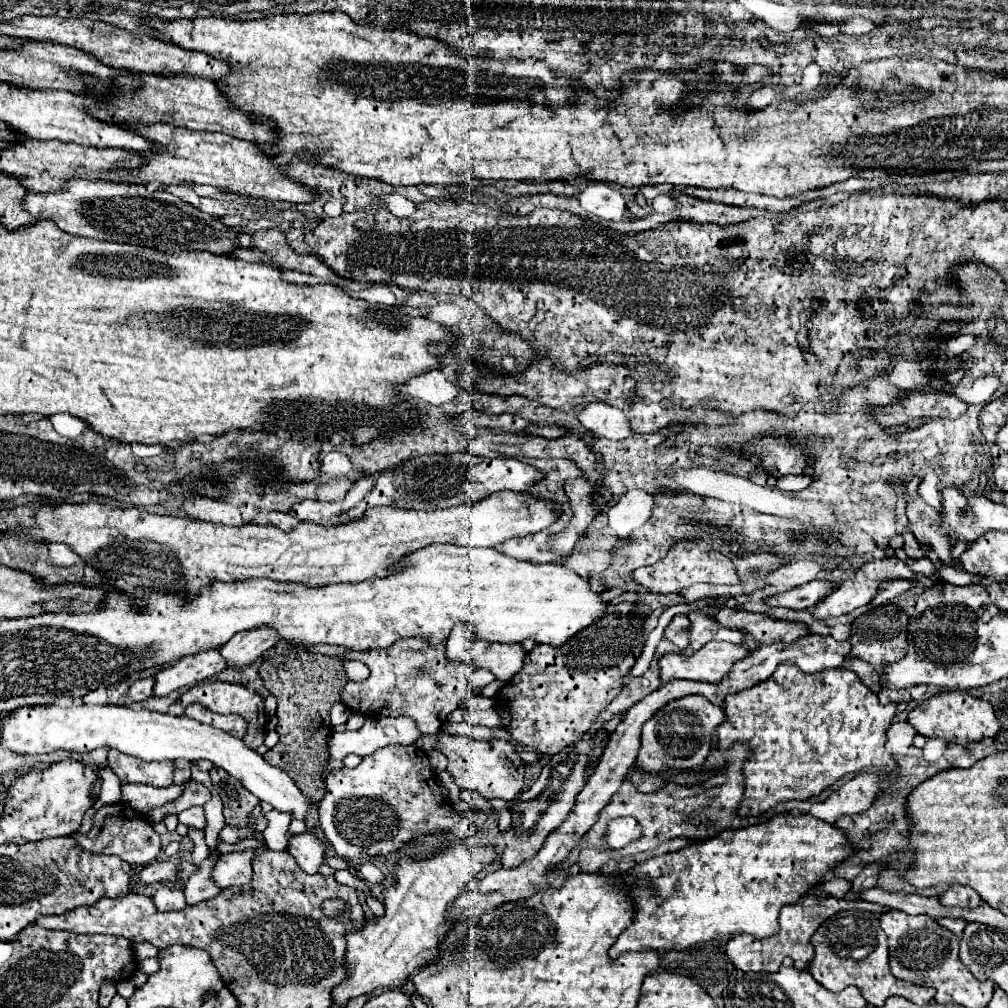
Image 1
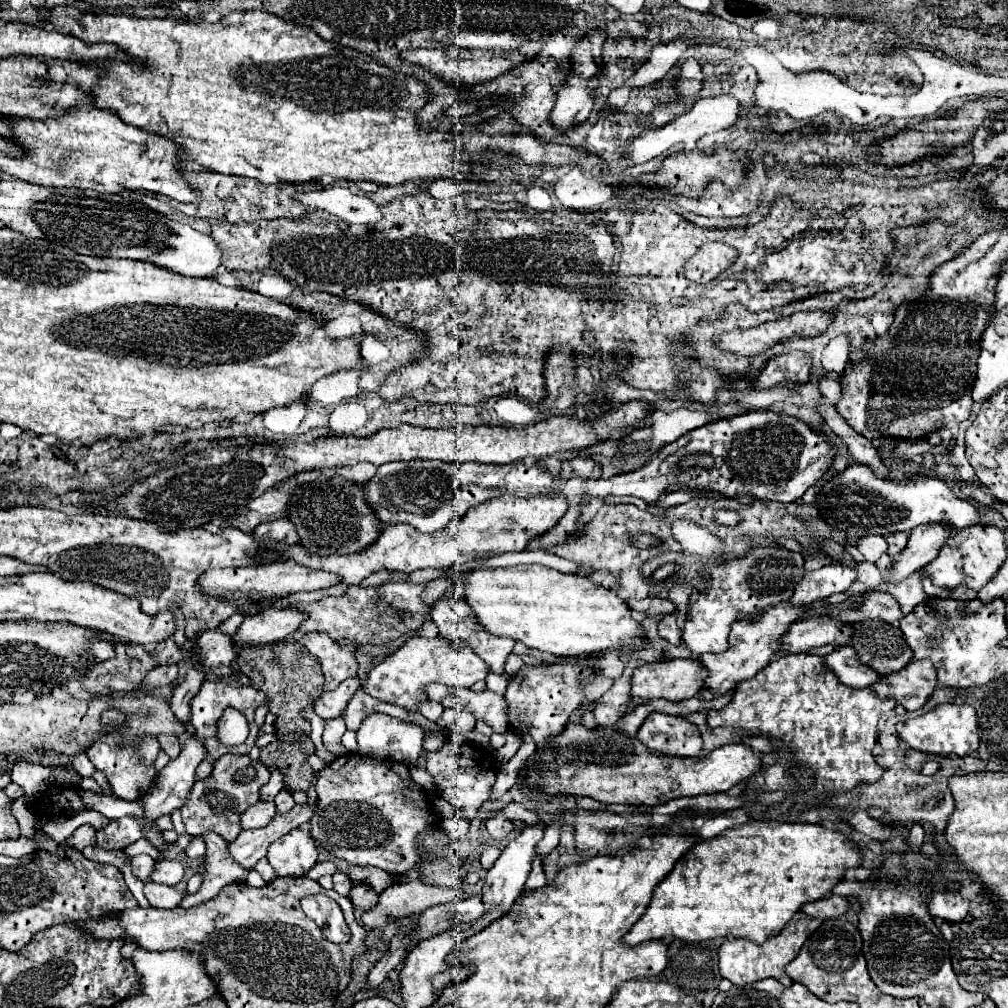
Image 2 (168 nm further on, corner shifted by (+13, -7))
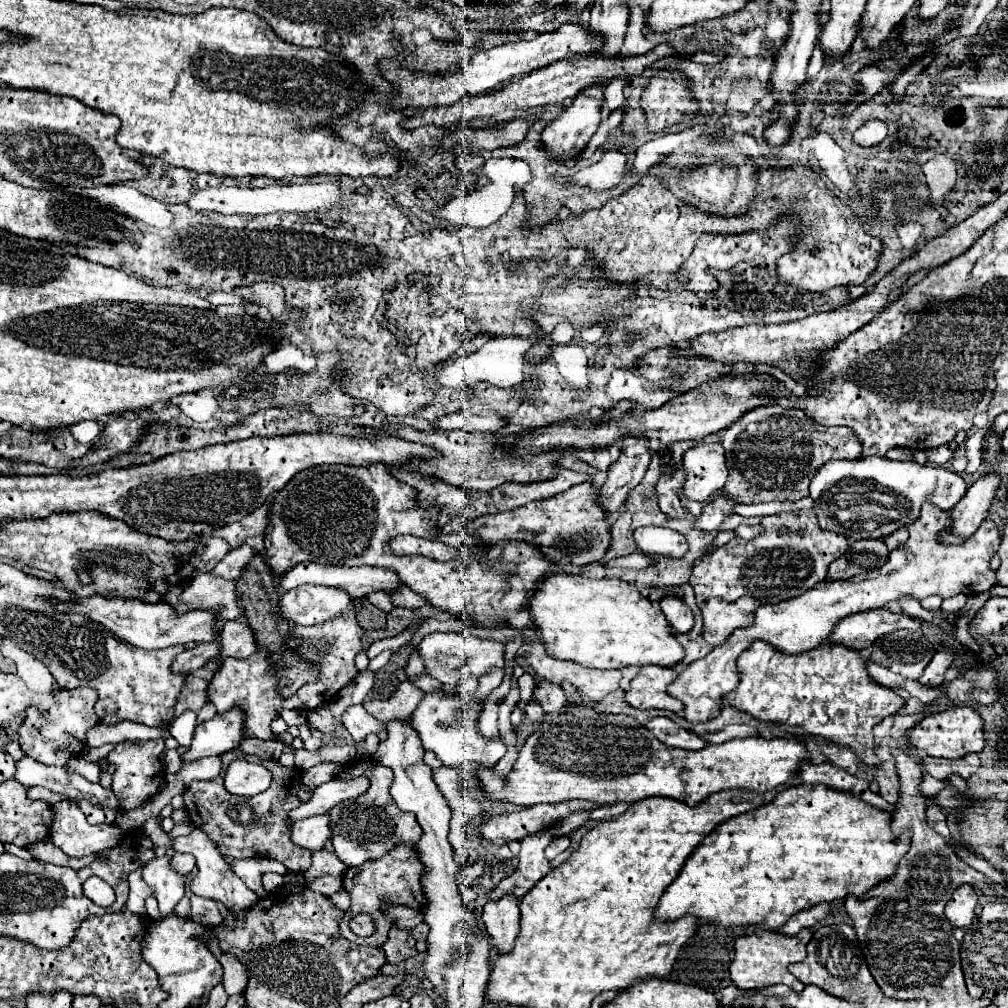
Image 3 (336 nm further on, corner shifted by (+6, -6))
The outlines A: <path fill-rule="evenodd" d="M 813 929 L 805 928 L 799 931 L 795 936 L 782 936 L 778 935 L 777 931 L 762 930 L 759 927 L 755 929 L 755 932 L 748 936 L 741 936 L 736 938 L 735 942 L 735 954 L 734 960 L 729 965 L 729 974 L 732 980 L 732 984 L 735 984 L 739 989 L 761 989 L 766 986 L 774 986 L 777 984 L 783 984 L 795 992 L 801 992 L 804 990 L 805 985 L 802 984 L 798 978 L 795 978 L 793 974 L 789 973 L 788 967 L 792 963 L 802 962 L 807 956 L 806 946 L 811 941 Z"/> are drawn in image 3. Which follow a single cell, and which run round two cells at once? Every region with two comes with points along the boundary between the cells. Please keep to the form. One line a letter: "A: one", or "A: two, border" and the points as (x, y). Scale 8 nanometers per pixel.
A: one

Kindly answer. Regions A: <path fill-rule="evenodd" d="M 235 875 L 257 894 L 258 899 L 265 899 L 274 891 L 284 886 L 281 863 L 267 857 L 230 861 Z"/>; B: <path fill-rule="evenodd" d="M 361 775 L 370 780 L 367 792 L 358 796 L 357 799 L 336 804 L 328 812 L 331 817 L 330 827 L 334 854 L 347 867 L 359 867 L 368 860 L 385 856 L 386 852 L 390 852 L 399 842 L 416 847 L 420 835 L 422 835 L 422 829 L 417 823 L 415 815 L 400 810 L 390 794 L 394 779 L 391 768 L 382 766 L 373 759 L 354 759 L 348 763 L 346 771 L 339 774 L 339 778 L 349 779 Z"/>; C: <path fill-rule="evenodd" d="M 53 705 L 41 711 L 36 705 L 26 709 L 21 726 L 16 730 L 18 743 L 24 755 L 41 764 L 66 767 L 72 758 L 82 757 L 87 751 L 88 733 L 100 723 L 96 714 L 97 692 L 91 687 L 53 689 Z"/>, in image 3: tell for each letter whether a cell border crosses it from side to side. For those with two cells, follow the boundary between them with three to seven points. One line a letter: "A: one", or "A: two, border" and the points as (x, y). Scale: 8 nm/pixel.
A: two, border (278, 874), (267, 872), (261, 878), (261, 883), (268, 893)
B: one
C: one

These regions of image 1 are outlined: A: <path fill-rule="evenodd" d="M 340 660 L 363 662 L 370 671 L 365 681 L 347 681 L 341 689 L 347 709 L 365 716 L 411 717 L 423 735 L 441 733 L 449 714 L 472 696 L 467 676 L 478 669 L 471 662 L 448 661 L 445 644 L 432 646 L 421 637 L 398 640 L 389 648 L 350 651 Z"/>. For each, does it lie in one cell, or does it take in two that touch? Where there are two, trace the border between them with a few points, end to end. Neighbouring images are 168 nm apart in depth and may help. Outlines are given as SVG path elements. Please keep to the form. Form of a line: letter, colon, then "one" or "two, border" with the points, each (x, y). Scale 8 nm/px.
A: one

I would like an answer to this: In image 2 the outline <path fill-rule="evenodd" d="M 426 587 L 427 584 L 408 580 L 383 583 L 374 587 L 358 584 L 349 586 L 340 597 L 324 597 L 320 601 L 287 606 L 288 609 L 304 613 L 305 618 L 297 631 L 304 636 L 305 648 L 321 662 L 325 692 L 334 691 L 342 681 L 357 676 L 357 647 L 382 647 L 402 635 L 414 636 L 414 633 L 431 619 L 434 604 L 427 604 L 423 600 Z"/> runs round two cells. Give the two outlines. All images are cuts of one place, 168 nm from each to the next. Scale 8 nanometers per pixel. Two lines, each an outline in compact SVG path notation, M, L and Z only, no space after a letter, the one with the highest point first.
M396 581L374 587L351 585L340 597L324 597L320 601L288 605L287 608L304 613L303 623L297 631L302 635L327 634L332 641L340 643L351 640L358 647L377 645L382 647L391 641L412 635L431 619L434 604L423 600L427 584L414 581Z
M327 634L303 635L304 646L321 662L325 678L324 691L334 691L342 681L356 677L358 661L355 657L357 644L351 640L332 641Z

